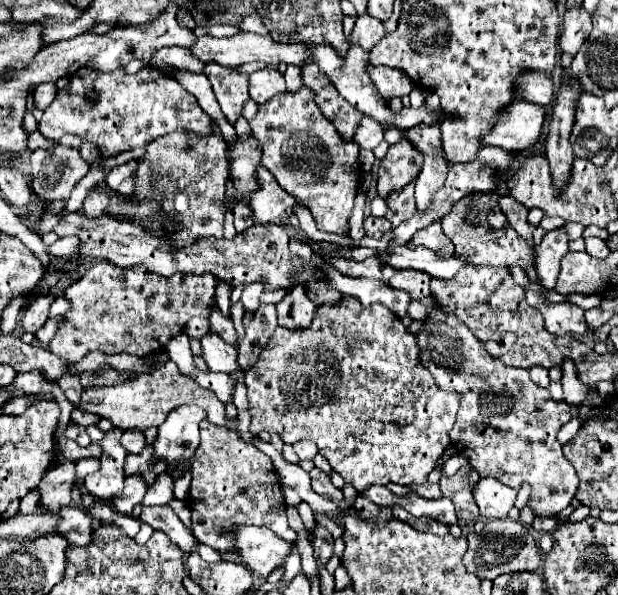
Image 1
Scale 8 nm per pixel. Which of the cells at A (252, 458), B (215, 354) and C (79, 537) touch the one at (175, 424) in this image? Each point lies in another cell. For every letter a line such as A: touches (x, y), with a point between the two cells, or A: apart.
A: touches (199, 441)
B: apart
C: apart

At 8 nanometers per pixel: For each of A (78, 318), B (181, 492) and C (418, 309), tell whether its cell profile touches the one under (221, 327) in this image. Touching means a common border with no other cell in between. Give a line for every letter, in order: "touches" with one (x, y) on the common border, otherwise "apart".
A: touches (209, 309)
B: apart
C: apart

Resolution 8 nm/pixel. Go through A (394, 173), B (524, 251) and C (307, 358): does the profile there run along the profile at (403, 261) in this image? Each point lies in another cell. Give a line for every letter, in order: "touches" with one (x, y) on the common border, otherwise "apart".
A: apart
B: touches (460, 257)
C: apart

